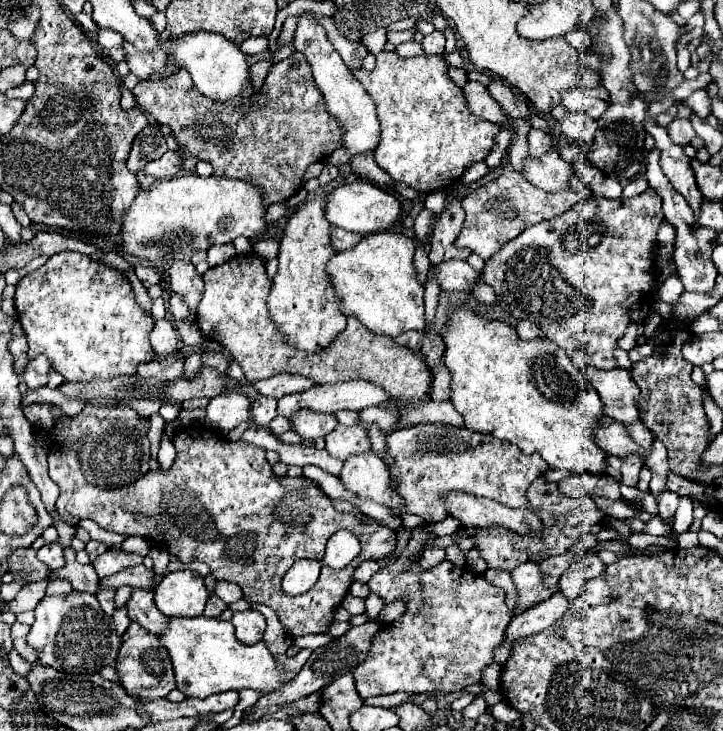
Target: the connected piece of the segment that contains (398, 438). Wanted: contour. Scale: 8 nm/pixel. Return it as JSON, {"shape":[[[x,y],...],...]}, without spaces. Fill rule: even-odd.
{"shape":[[[418,424],[418,426],[410,426],[410,428],[402,428],[402,430],[396,430],[392,432],[390,436],[386,436],[386,446],[388,446],[388,468],[390,468],[390,474],[392,474],[392,484],[394,484],[394,490],[406,500],[406,508],[404,512],[406,514],[418,514],[422,516],[428,524],[432,522],[440,522],[446,518],[446,512],[444,512],[444,500],[442,496],[446,496],[450,490],[462,490],[462,492],[468,492],[468,494],[474,494],[474,496],[484,496],[484,498],[490,498],[490,500],[496,500],[508,508],[526,508],[526,488],[532,484],[534,478],[538,478],[540,474],[546,472],[548,464],[538,456],[538,454],[524,454],[516,444],[510,444],[510,442],[502,442],[498,438],[494,438],[492,434],[482,434],[482,432],[474,432],[474,430],[468,430],[468,428],[450,428],[448,424]]]}

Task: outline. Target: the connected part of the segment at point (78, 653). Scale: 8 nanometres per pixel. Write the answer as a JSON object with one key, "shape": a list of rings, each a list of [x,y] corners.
{"shape":[[[70,592],[68,596],[44,596],[42,602],[36,606],[36,620],[26,636],[28,646],[32,646],[38,652],[38,664],[50,666],[58,672],[68,672],[68,674],[96,674],[100,672],[102,666],[110,664],[120,648],[120,638],[114,630],[114,622],[110,616],[106,616],[92,594],[78,594]]]}

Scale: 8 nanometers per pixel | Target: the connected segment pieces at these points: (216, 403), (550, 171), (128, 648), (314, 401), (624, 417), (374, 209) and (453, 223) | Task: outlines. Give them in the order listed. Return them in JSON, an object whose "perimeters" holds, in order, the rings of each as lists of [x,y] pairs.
{"perimeters":[[[[226,392],[214,396],[206,408],[205,425],[226,436],[238,424],[250,418],[250,400],[242,392]]],[[[552,148],[548,150],[544,156],[540,158],[526,158],[524,160],[524,168],[520,170],[520,174],[524,176],[524,180],[528,180],[530,184],[546,190],[546,192],[554,192],[554,190],[562,190],[568,184],[568,178],[572,174],[572,164],[564,162],[558,152]]],[[[134,622],[128,626],[124,634],[124,642],[118,654],[118,676],[124,690],[130,696],[138,696],[138,698],[152,698],[152,700],[164,698],[176,688],[174,670],[172,670],[166,648],[158,644],[158,638],[154,634],[146,632],[140,624],[134,624]]],[[[368,380],[340,382],[340,384],[324,384],[312,386],[306,392],[296,392],[282,396],[278,400],[278,416],[292,418],[298,410],[310,412],[338,412],[338,410],[356,410],[366,408],[370,404],[380,404],[388,400],[386,392]]],[[[586,368],[586,378],[598,392],[600,400],[604,402],[604,414],[622,422],[630,424],[638,420],[638,408],[634,404],[634,396],[638,394],[638,386],[630,380],[630,372],[622,368],[600,370],[600,368]]],[[[354,182],[354,184],[336,186],[328,192],[324,216],[326,216],[326,220],[330,220],[332,226],[340,226],[340,228],[344,228],[348,232],[356,232],[356,234],[372,234],[372,232],[388,230],[398,220],[400,204],[390,192],[380,190],[372,182]]],[[[454,198],[450,204],[434,218],[432,224],[432,234],[430,234],[430,262],[442,262],[442,260],[466,260],[470,250],[462,250],[454,246],[454,240],[462,228],[464,222],[464,212],[460,206],[460,200]]]]}

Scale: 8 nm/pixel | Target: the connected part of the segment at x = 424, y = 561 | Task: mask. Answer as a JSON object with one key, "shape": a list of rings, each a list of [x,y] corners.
{"shape":[[[444,548],[424,549],[420,558],[420,565],[423,570],[428,570],[445,560]]]}

